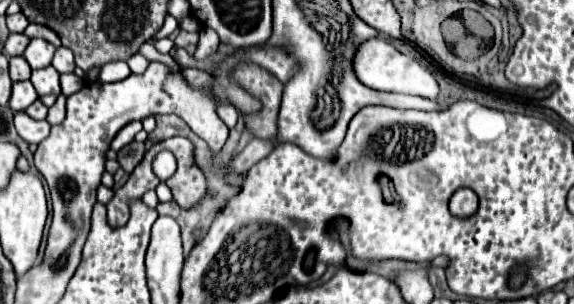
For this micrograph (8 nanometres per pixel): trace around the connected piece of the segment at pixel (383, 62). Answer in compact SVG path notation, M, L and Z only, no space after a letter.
M372 38L372 40L362 42L354 54L354 72L356 72L356 78L372 90L414 94L414 96L430 98L430 100L438 96L438 84L434 76L430 74L430 70L420 66L414 58L400 54L388 40Z

